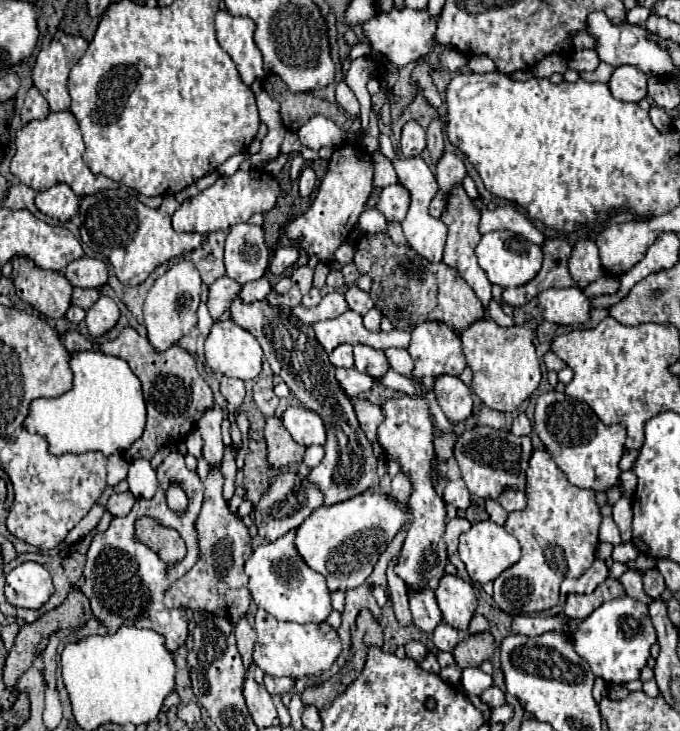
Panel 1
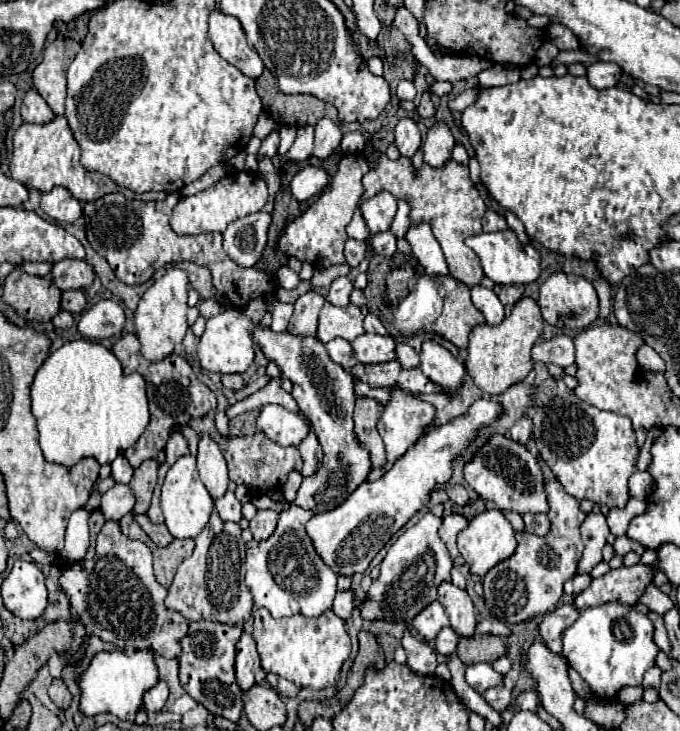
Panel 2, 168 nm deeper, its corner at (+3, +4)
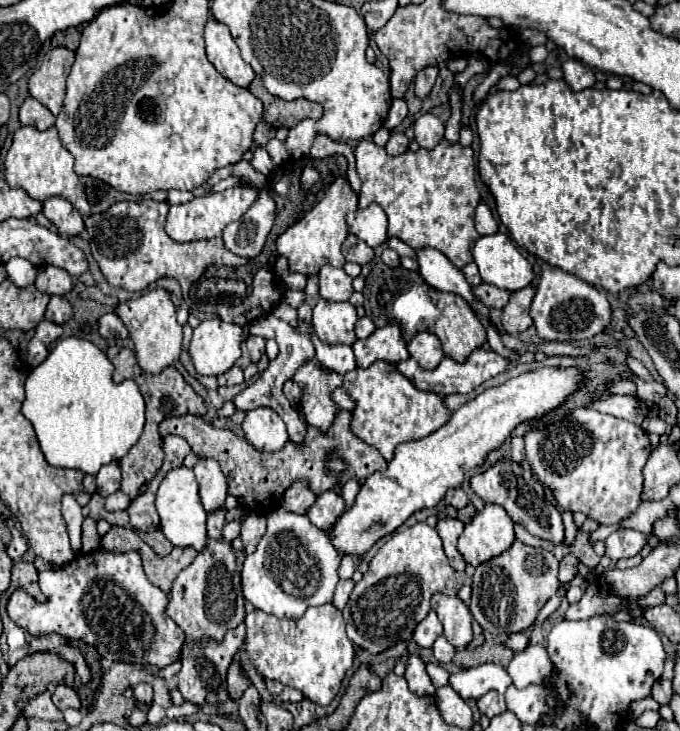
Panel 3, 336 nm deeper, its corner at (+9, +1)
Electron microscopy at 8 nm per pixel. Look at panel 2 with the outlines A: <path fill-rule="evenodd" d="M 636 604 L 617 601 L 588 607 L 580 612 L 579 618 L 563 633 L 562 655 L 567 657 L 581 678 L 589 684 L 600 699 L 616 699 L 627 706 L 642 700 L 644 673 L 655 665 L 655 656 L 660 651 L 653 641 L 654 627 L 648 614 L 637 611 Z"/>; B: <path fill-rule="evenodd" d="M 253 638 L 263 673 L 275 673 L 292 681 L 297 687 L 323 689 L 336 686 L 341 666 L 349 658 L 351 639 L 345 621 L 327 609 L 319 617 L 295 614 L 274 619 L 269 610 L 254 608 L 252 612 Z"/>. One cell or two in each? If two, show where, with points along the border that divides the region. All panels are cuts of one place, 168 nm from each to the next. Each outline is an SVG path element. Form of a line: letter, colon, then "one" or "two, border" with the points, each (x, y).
A: two, border (641, 686), (639, 684), (626, 684), (617, 692), (615, 698)
B: one

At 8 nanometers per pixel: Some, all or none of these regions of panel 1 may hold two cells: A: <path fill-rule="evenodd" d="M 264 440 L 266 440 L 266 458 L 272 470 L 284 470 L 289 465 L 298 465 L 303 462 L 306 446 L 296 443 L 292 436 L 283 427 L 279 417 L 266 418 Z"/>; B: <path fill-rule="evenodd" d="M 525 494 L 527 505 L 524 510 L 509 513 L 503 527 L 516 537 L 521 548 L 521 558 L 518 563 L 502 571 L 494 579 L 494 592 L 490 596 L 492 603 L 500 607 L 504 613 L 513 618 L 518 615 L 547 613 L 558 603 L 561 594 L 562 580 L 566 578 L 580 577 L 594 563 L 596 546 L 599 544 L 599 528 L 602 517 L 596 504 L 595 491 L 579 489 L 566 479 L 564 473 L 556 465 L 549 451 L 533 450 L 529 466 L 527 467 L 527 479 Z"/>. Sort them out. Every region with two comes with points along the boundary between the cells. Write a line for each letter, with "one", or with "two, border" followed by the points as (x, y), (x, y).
A: one
B: one

